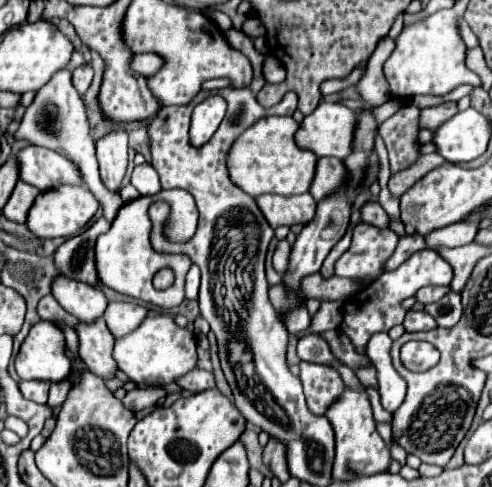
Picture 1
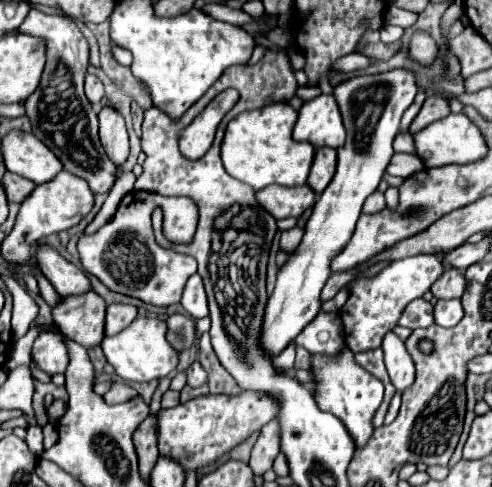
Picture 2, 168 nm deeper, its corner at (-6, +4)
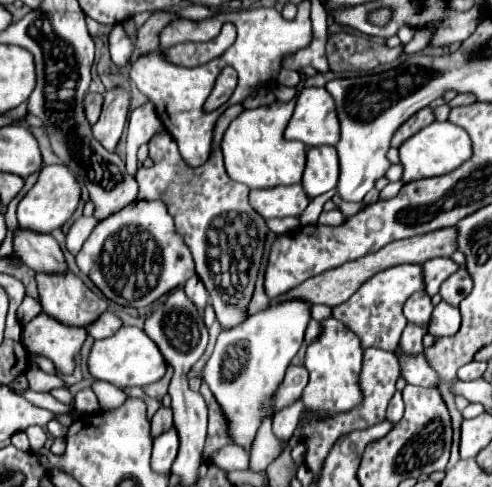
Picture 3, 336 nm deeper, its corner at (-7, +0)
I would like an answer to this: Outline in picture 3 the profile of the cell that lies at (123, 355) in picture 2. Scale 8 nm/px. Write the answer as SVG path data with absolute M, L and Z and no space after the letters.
M122 326L114 336L104 338L104 340L96 340L92 344L90 354L88 354L88 372L98 380L112 382L120 390L132 388L132 386L142 388L142 386L146 386L150 382L158 382L164 376L166 360L162 358L160 350L146 336L146 332L142 328Z

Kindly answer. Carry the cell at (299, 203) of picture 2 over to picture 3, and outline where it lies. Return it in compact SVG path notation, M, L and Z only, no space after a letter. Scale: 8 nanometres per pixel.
M302 184L292 186L276 186L266 190L250 190L250 206L262 218L286 218L286 216L300 216L310 198L306 196Z

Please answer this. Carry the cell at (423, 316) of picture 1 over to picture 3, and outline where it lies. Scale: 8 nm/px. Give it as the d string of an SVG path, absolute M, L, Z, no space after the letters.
M416 292L412 294L406 304L404 304L404 316L408 318L408 322L416 322L416 324L428 324L430 316L432 316L432 302L430 296L426 292Z

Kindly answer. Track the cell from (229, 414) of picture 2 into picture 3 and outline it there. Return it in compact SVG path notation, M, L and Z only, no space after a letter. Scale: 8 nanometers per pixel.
M290 364L286 370L286 376L284 376L284 382L280 384L280 388L276 392L276 400L274 400L276 410L296 402L302 396L302 390L306 388L306 384L308 384L308 370L304 366Z

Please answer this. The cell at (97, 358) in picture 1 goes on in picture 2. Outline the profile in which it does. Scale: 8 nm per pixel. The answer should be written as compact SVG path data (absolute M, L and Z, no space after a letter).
M91 290L87 296L61 298L61 304L53 310L53 320L63 328L65 336L93 350L105 338L105 310L105 300Z

